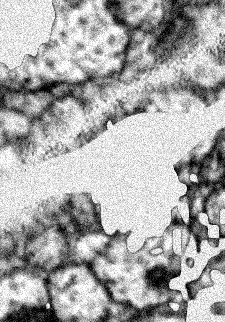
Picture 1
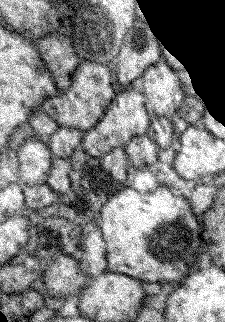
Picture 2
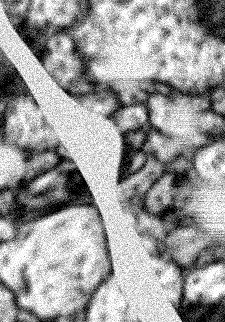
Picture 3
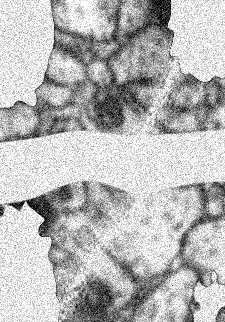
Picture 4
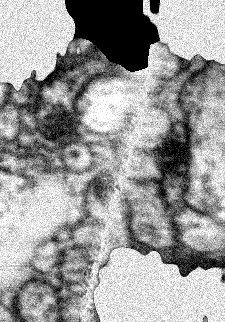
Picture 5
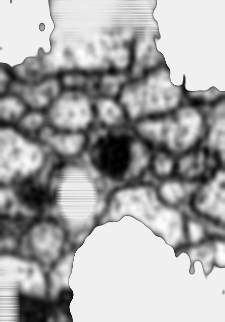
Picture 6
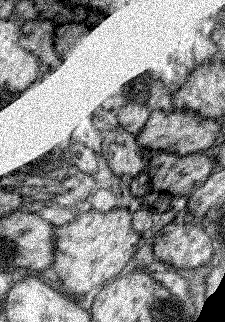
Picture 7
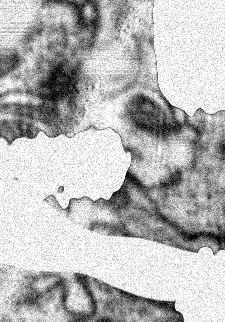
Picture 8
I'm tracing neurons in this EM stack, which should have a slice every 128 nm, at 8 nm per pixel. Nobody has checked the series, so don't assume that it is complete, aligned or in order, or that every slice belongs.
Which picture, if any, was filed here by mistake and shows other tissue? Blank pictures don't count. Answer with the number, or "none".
8

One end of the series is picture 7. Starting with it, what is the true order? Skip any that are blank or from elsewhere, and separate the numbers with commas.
7, 5, 4, 6, 3, 1, 2

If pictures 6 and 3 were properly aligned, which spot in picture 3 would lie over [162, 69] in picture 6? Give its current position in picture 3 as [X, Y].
[29, 101]

